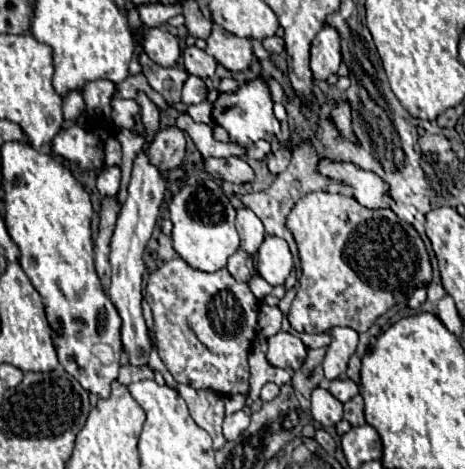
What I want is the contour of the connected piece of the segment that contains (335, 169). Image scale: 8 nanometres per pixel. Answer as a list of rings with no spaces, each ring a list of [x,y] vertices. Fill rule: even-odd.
[[[321,160],[319,172],[329,178],[343,180],[345,184],[349,184],[355,190],[355,200],[361,202],[363,206],[373,208],[373,210],[387,208],[387,204],[383,202],[383,194],[387,194],[389,186],[385,186],[385,182],[381,182],[381,178],[377,178],[377,174],[365,172],[349,162],[335,164],[331,160]]]

